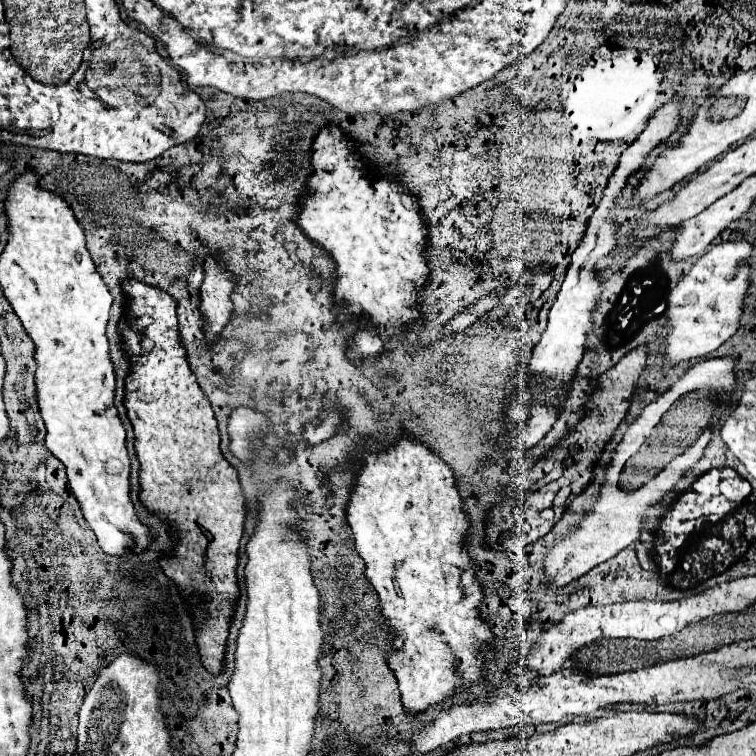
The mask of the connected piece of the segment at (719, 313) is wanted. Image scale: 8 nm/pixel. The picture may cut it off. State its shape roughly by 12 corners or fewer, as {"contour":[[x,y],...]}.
{"contour":[[747,242],[713,246],[671,288],[665,366],[737,332]]}

